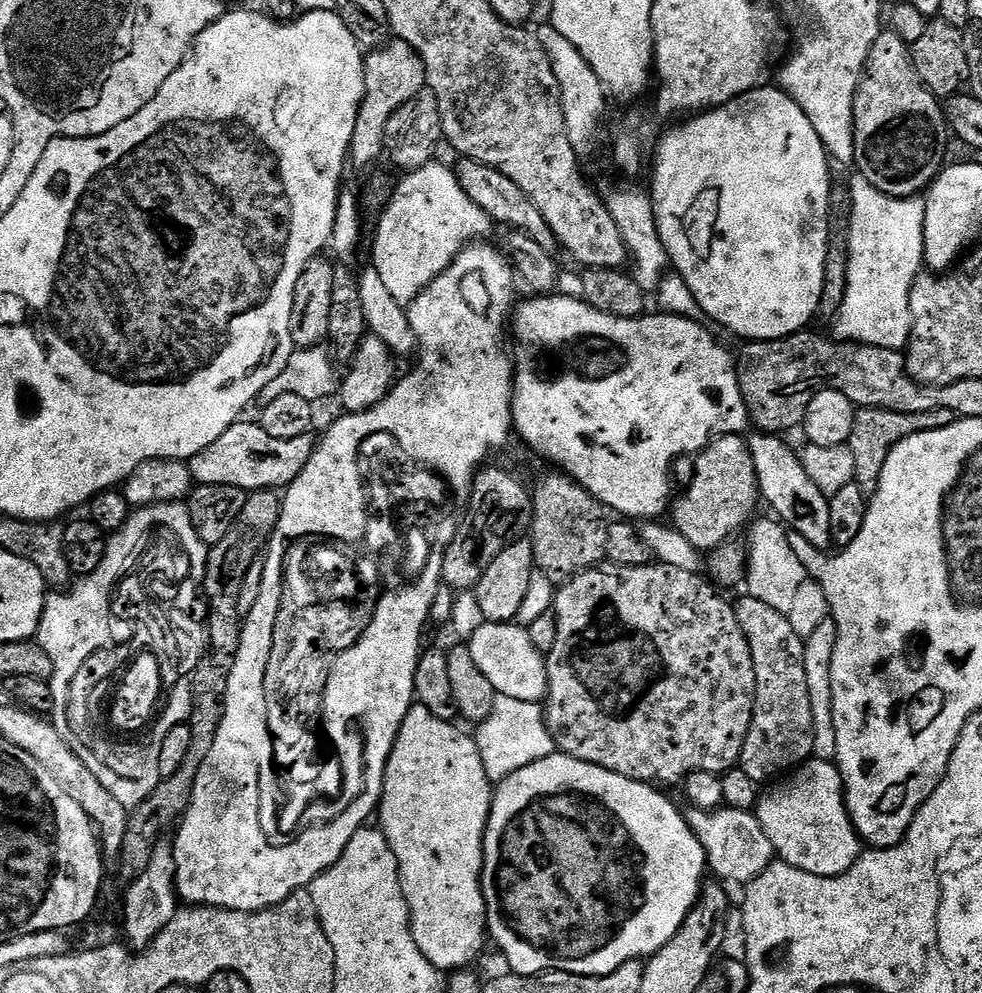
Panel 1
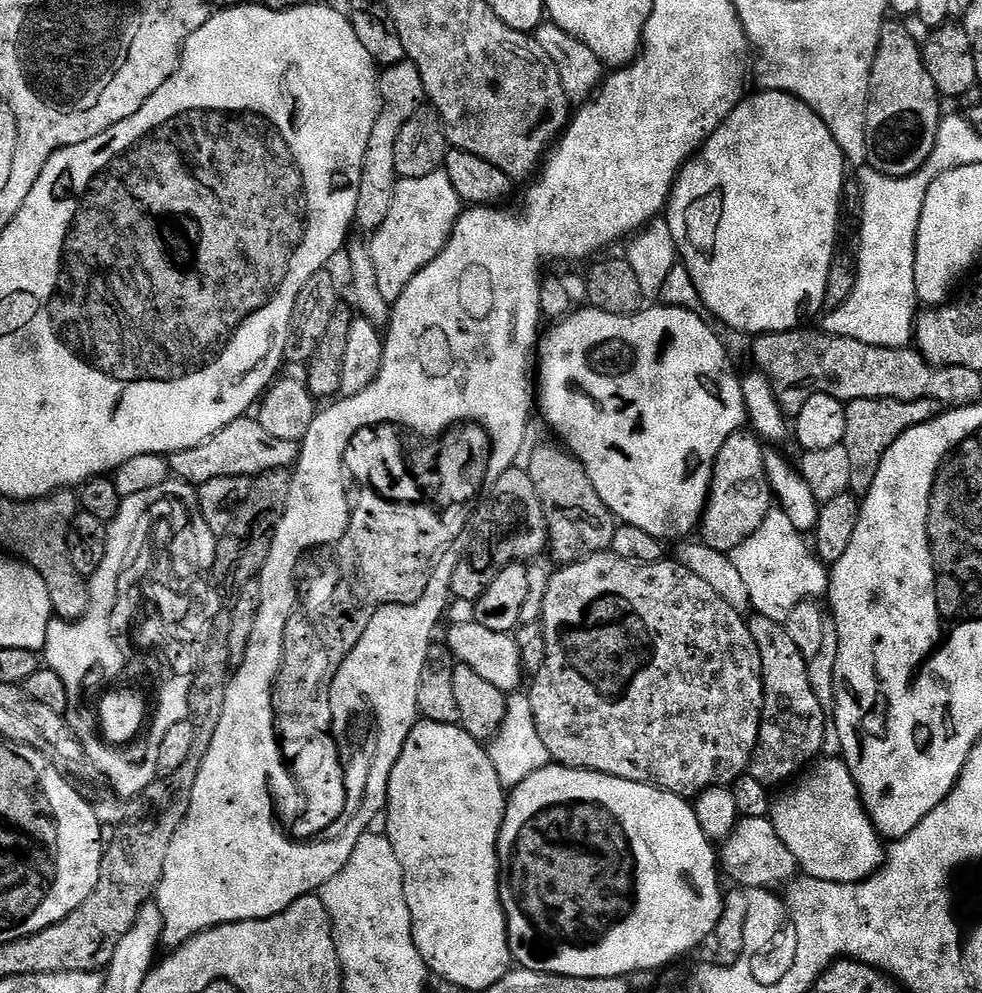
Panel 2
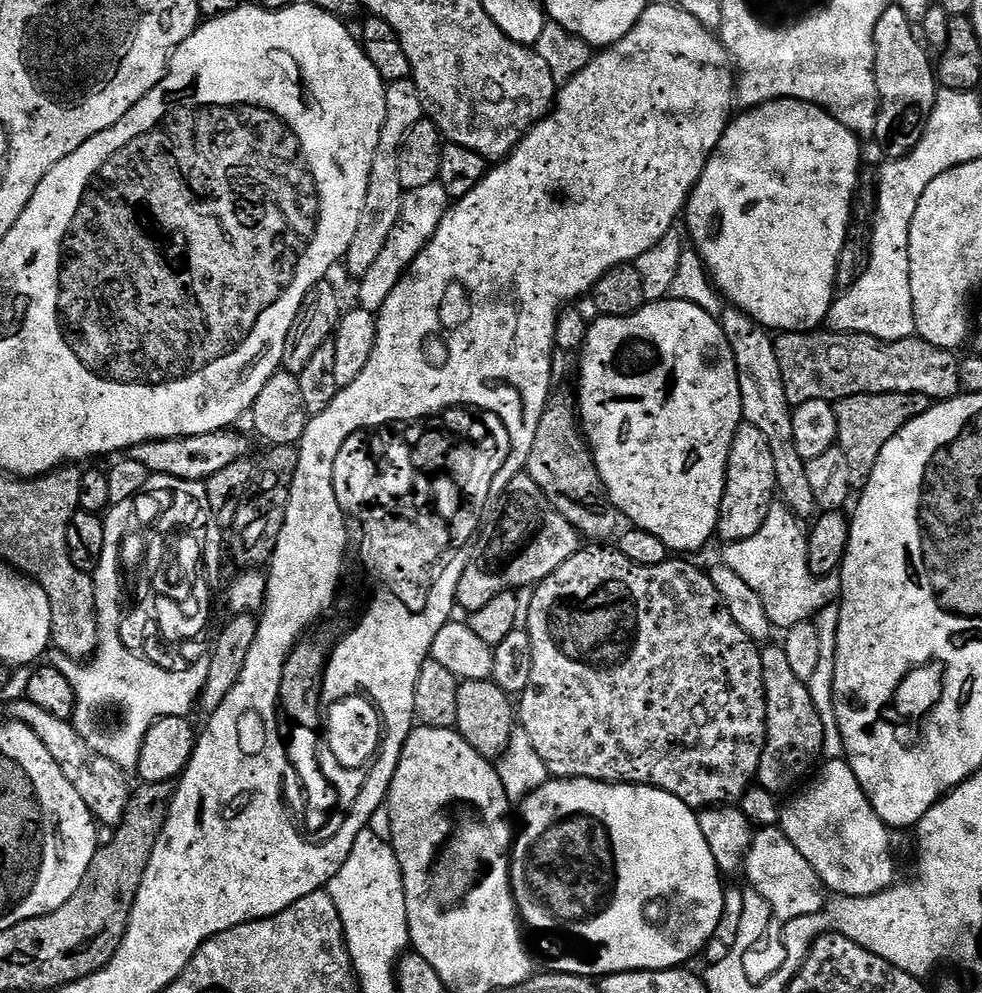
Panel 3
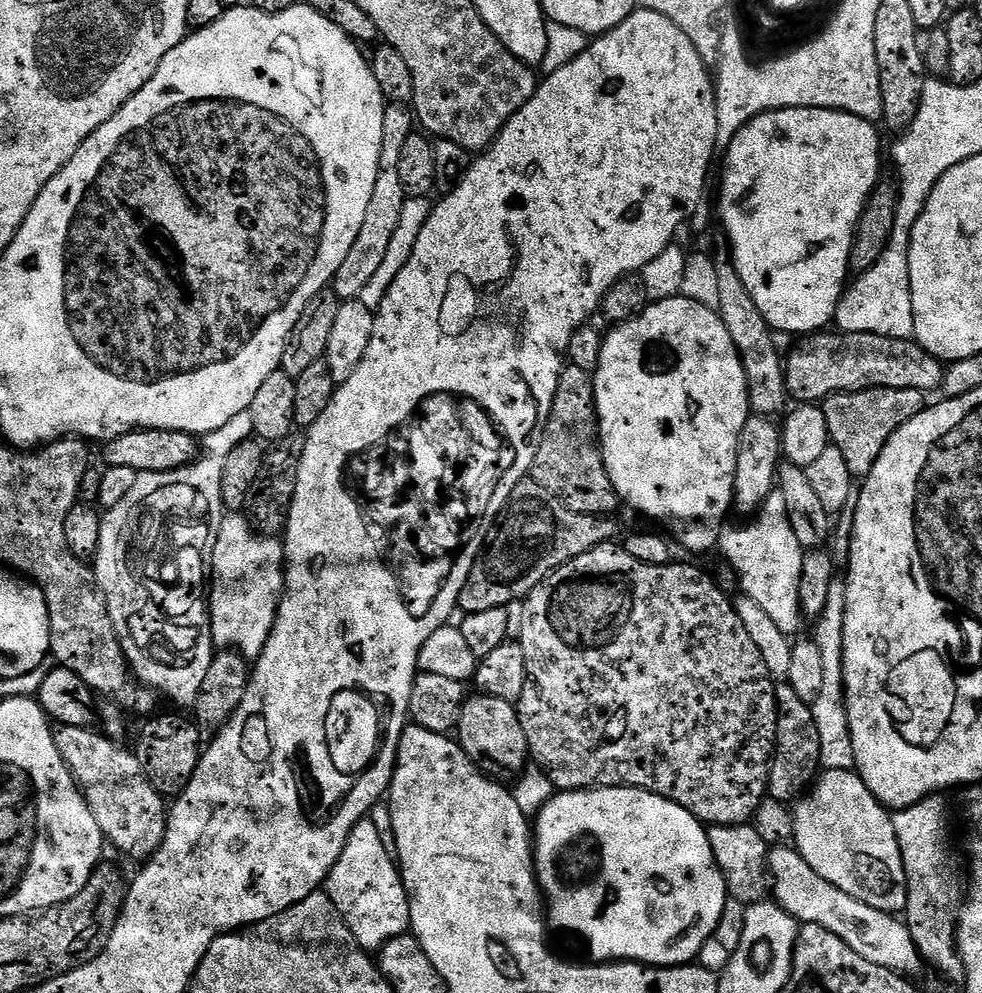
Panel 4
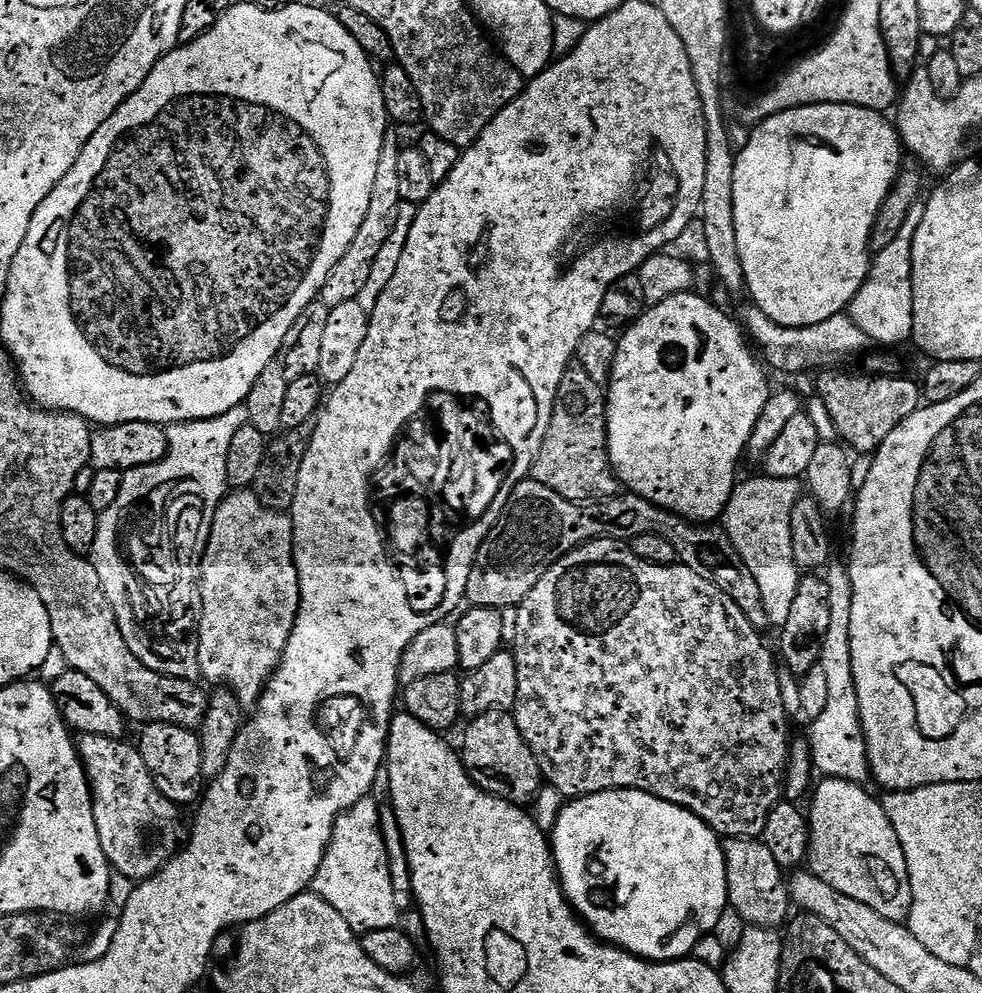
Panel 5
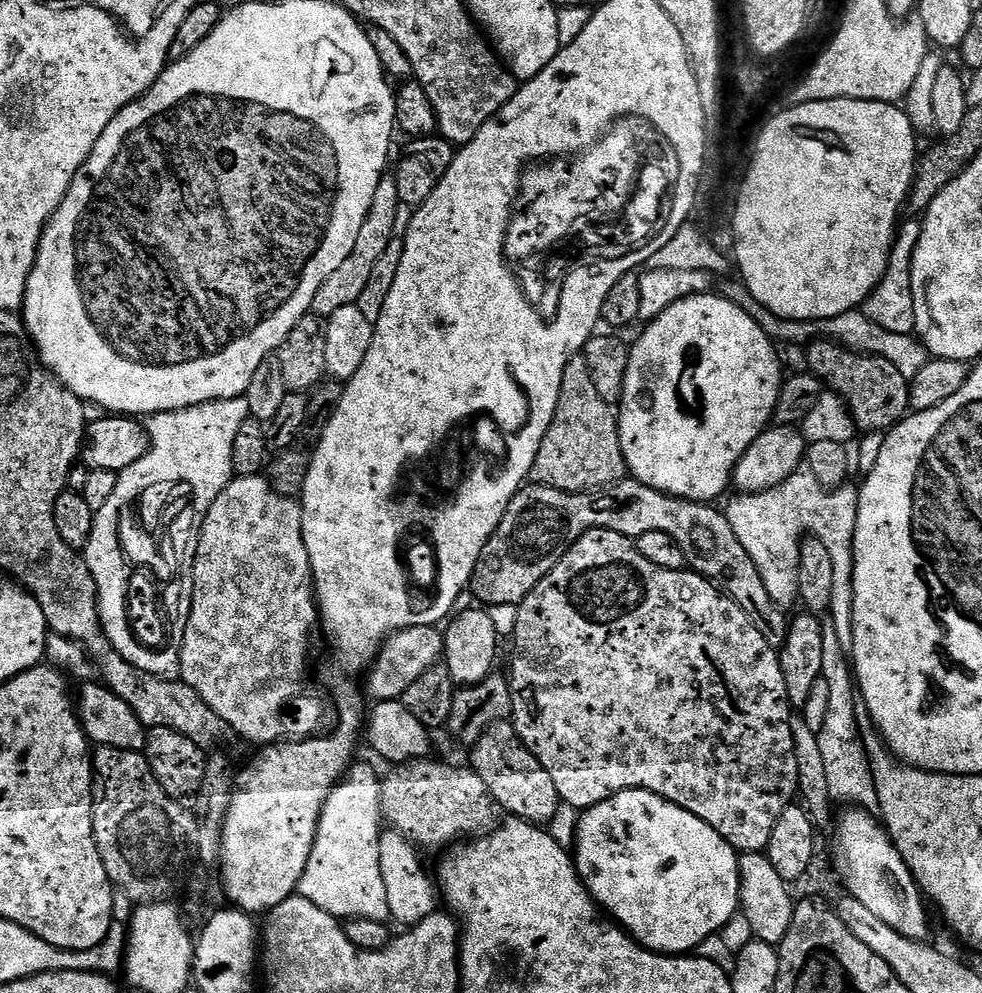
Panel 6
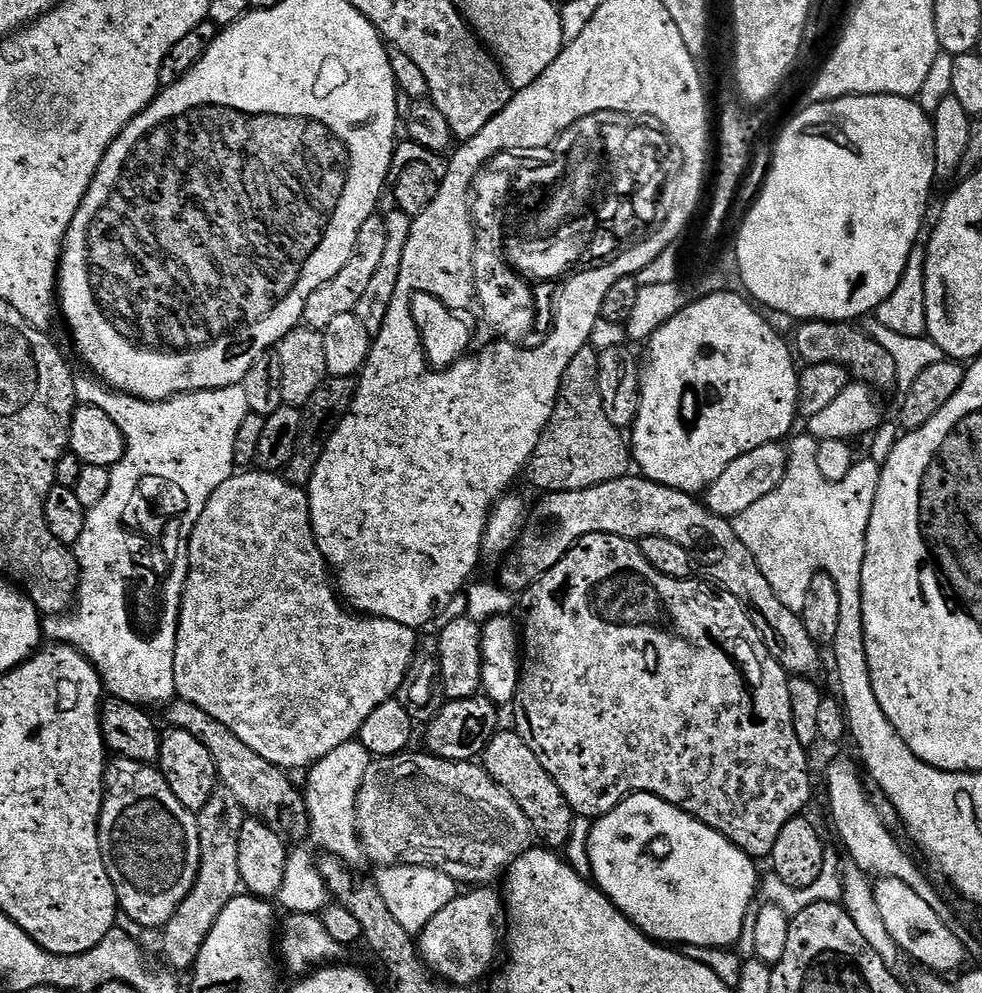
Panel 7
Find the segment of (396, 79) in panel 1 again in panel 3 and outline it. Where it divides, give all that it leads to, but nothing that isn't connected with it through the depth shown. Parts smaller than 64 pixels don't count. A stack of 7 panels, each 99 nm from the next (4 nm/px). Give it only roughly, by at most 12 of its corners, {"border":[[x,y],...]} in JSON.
{"border":[[411,78],[385,87],[366,206],[343,259],[364,276],[398,226],[400,148],[426,116]]}

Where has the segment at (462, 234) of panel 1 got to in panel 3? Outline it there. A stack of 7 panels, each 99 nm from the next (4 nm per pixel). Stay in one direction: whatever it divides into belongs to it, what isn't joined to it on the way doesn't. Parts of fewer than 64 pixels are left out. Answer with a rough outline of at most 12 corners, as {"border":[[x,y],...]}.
{"border":[[439,182],[405,191],[398,226],[359,277],[379,313],[434,238],[450,198]]}

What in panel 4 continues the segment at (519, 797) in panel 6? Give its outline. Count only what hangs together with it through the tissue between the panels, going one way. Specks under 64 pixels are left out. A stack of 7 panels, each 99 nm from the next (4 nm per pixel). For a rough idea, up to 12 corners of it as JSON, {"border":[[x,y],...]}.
{"border":[[469,695],[454,732],[485,776],[529,767],[511,700]]}

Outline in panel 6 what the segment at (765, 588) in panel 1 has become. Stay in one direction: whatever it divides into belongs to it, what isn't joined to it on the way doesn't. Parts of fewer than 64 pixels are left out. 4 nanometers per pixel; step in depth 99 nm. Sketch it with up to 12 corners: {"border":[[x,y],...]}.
{"border":[[807,470],[733,495],[730,526],[766,590],[800,595],[806,534],[834,558],[835,635],[852,635],[860,493]]}

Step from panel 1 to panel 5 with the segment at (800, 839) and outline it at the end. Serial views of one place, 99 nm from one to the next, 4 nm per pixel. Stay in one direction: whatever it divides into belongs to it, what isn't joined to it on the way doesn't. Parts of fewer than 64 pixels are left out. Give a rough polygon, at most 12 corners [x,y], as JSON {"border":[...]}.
{"border":[[827,778],[806,812],[810,871],[907,921],[906,854],[883,803]]}

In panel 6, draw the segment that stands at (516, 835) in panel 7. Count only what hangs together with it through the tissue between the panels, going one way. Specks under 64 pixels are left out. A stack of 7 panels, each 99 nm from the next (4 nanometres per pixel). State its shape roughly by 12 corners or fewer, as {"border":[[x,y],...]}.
{"border":[[395,765],[380,786],[387,827],[444,848],[498,827],[471,767]]}

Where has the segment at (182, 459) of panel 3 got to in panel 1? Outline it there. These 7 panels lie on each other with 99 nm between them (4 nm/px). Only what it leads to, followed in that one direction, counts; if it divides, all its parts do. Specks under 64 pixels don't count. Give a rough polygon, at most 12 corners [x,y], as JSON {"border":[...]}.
{"border":[[231,424],[192,457],[196,484],[287,489],[314,451]]}

